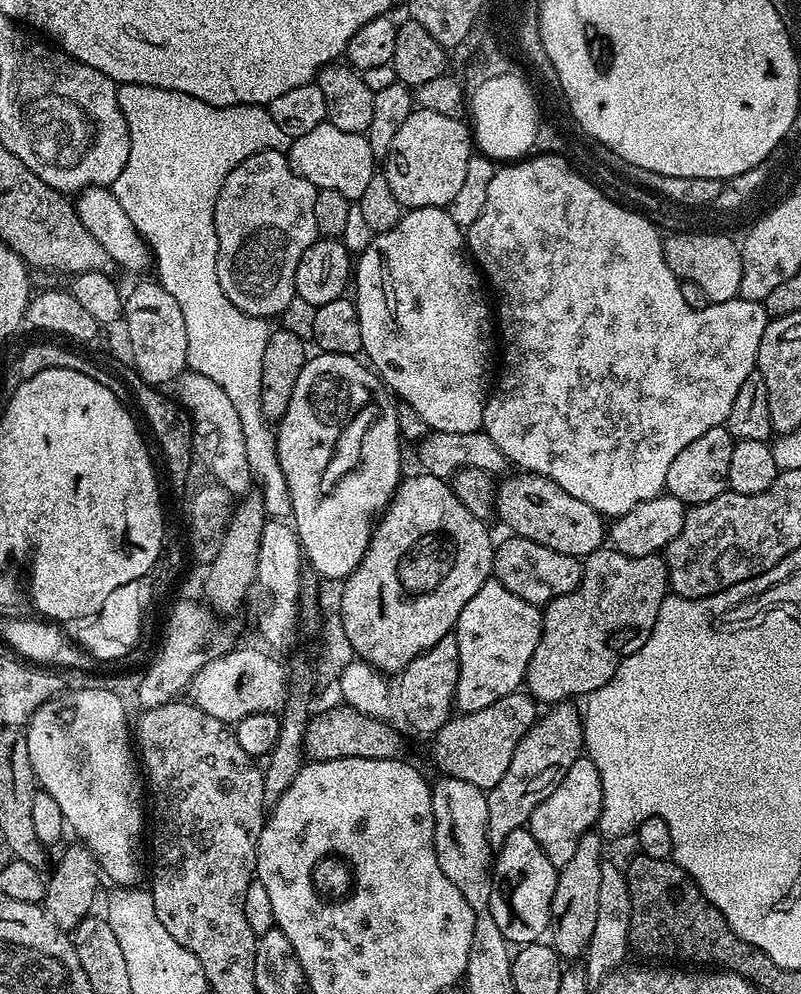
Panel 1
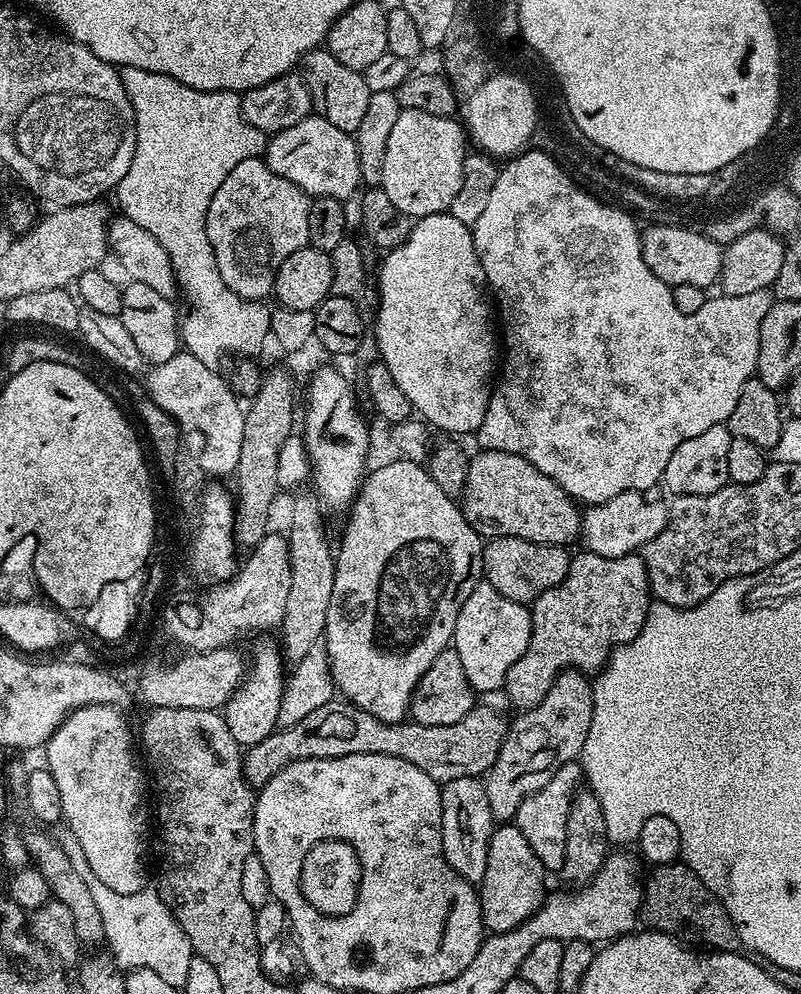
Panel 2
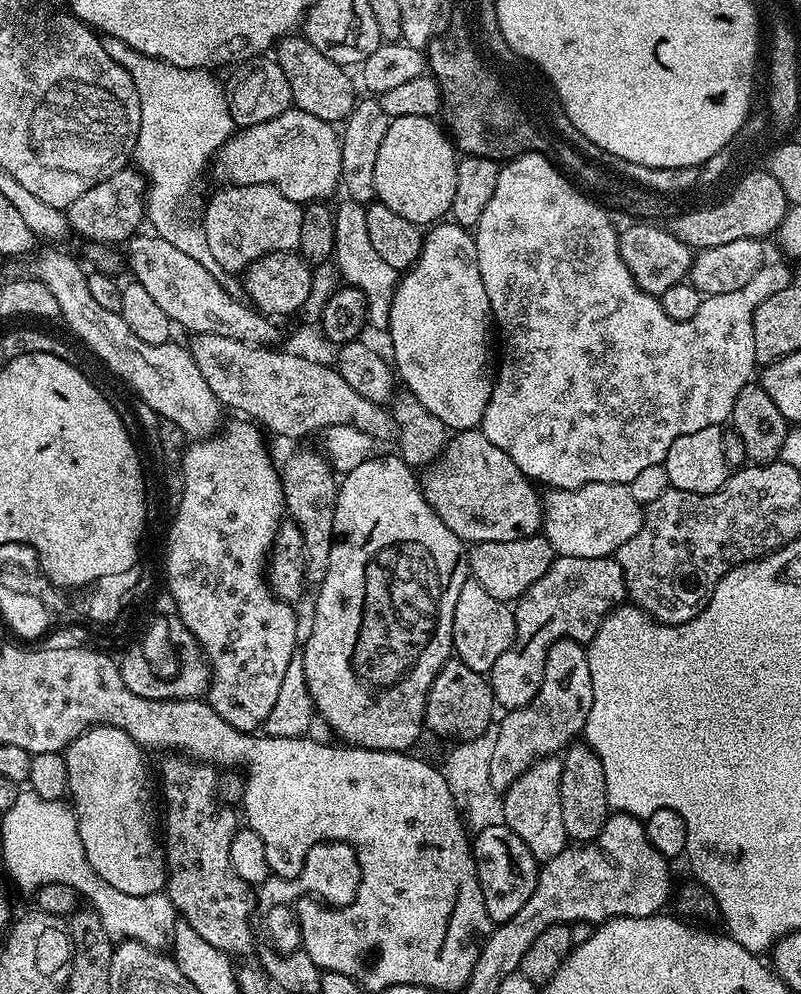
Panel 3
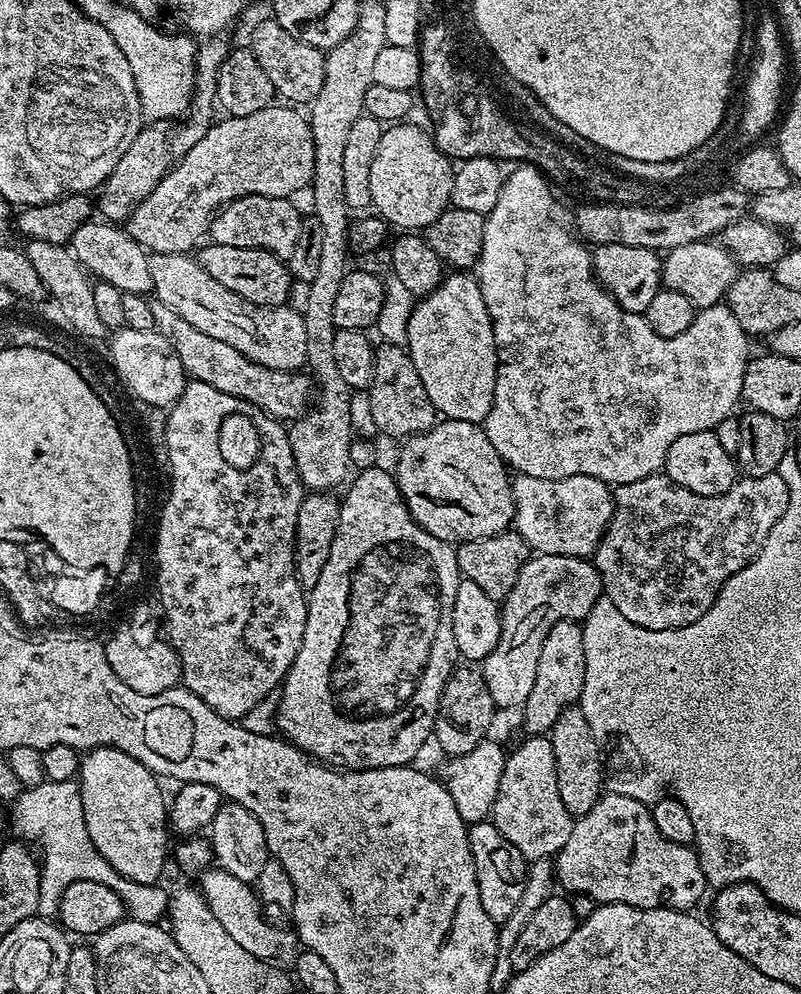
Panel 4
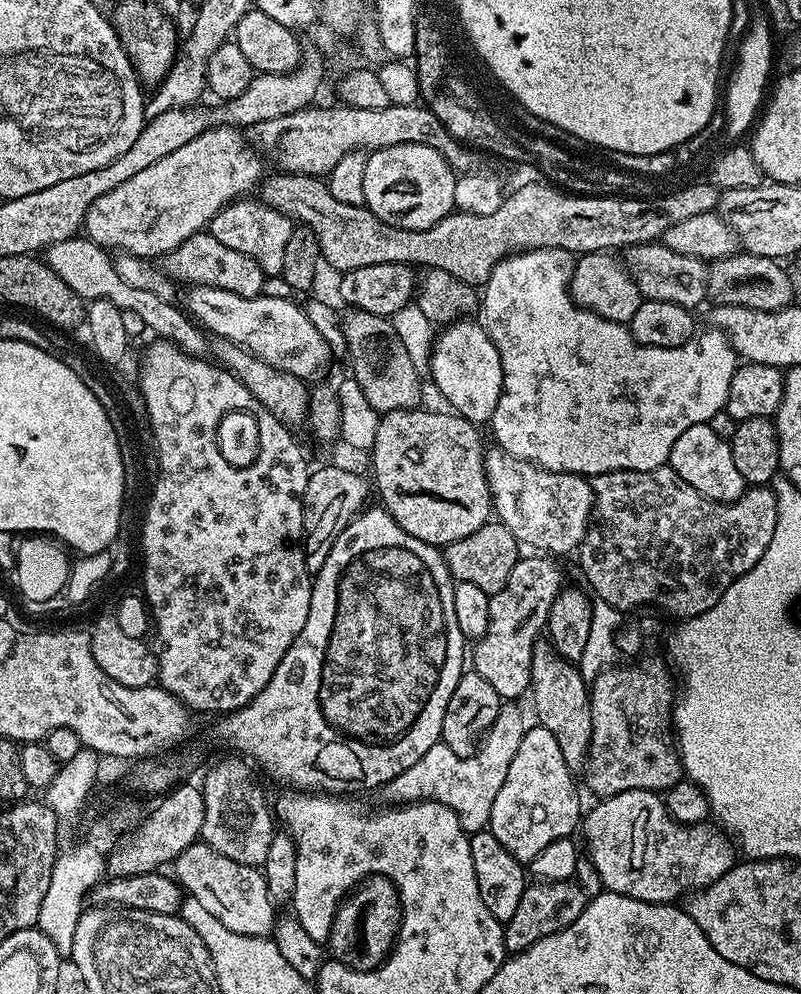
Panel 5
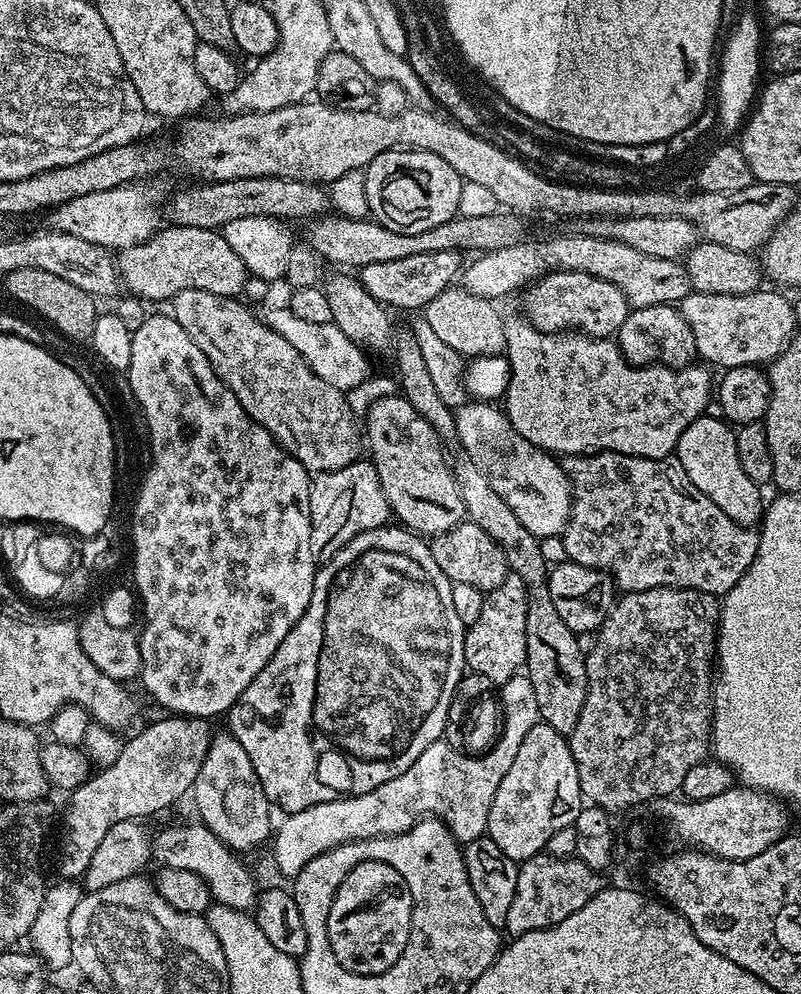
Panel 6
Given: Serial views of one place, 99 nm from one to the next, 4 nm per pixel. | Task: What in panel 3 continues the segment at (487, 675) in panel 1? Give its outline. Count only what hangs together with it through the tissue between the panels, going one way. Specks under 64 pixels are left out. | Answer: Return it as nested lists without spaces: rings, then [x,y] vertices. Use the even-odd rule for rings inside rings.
[[[468,579],[454,602],[454,626],[452,627],[452,651],[455,659],[466,662],[470,670],[491,673],[494,662],[506,654],[516,637],[516,614],[505,601],[493,598],[482,590],[478,582]]]

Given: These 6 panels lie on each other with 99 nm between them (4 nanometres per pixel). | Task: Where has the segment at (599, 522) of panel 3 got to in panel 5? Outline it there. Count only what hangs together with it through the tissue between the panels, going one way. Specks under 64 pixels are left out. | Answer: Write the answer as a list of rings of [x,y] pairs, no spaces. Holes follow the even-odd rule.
[[[498,446],[484,453],[487,484],[491,488],[493,511],[497,519],[514,534],[521,545],[544,554],[572,552],[580,543],[592,519],[592,486],[573,472],[551,472],[522,459],[516,459]]]

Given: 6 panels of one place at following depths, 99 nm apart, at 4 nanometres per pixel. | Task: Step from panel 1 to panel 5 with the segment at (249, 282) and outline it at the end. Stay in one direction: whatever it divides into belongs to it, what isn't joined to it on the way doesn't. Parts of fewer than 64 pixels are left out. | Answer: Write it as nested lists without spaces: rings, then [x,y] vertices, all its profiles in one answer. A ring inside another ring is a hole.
[[[241,198],[226,204],[207,226],[222,246],[230,246],[230,250],[238,250],[242,254],[254,258],[258,266],[262,266],[265,277],[278,276],[282,270],[282,262],[286,251],[286,242],[294,227],[293,220],[278,210],[266,206],[256,198]]]

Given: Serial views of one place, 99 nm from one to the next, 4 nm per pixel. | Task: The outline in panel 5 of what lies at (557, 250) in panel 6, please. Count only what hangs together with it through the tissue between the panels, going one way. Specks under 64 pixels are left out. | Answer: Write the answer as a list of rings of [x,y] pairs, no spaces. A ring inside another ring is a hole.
[[[663,242],[637,244],[635,248],[629,248],[623,253],[622,260],[640,287],[644,300],[674,302],[689,310],[696,310],[700,303],[705,303],[709,270],[705,261],[692,258],[690,254],[678,254],[678,250],[670,250]]]

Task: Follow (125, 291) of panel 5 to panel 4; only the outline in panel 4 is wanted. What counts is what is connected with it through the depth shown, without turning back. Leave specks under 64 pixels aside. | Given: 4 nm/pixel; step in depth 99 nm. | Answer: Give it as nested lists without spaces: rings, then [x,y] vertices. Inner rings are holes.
[[[151,301],[154,322],[153,329],[170,342],[174,354],[184,367],[185,373],[198,382],[206,382],[206,386],[214,386],[214,390],[222,390],[222,394],[230,394],[234,398],[242,398],[254,406],[258,406],[267,416],[273,416],[281,422],[291,422],[303,416],[314,400],[314,381],[311,375],[303,371],[283,372],[270,370],[270,366],[262,366],[246,354],[238,354],[234,346],[221,342],[219,338],[210,338],[210,334],[202,334],[195,326],[190,326],[182,314],[170,310],[162,301]]]

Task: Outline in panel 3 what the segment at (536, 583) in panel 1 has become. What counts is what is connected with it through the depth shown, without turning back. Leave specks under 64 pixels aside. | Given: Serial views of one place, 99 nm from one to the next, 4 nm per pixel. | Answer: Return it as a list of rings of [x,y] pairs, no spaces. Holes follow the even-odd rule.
[[[542,534],[518,538],[514,542],[482,542],[468,548],[468,571],[471,579],[482,586],[482,590],[505,602],[519,600],[527,588],[534,586],[546,570],[550,570],[557,554]]]

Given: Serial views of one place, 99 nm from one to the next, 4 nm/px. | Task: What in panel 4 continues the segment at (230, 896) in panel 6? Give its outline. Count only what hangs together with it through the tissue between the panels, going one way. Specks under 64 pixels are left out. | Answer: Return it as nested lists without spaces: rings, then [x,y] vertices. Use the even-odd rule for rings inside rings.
[[[219,866],[205,868],[199,873],[198,880],[198,891],[210,906],[214,918],[218,918],[222,930],[226,930],[226,934],[230,934],[230,938],[234,938],[234,942],[238,942],[238,946],[246,950],[246,954],[254,954],[254,958],[275,962],[280,966],[295,965],[296,957],[302,951],[295,931],[287,927],[275,928],[266,917],[260,916],[262,905],[252,884],[234,878],[234,874],[222,870]]]

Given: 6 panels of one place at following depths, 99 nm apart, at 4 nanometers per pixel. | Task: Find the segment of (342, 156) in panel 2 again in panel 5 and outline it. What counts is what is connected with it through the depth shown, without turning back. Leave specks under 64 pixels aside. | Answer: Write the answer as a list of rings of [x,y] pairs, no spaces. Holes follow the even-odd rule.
[[[231,126],[211,128],[198,134],[198,138],[186,142],[186,146],[174,150],[174,154],[166,154],[158,162],[146,166],[146,170],[134,174],[134,178],[126,178],[126,182],[114,186],[110,194],[102,194],[98,202],[89,206],[84,218],[83,235],[95,244],[101,244],[104,249],[120,248],[116,250],[130,256],[167,256],[169,252],[182,246],[182,242],[186,242],[186,238],[190,238],[195,232],[205,231],[210,221],[226,204],[247,197],[251,193],[248,191],[252,187],[253,191],[261,183],[266,172],[260,161],[261,153],[251,143],[248,145],[244,136],[241,129]]]

